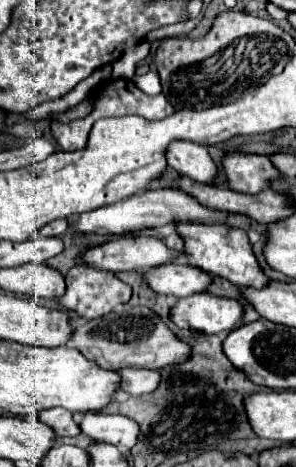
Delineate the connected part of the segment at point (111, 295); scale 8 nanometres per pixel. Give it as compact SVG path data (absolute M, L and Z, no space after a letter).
M85 263L75 265L73 269L69 269L67 275L65 275L65 281L67 281L67 291L65 291L63 297L59 297L61 307L67 309L67 311L79 313L85 319L103 317L103 315L111 313L117 305L127 303L129 297L131 297L131 287L127 283L119 281L115 277L115 273L111 273L111 271L99 271L99 269L87 267Z

